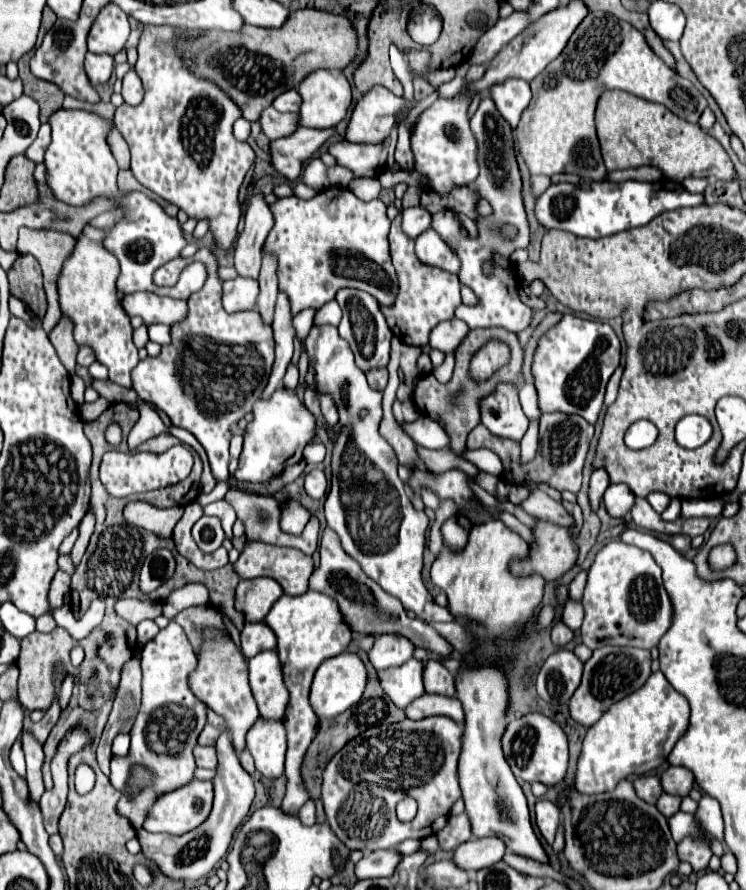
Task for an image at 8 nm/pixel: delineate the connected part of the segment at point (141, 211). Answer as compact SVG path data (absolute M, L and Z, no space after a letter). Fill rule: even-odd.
M130 192L126 198L122 196L120 208L126 208L126 218L116 224L104 240L104 246L112 250L122 268L118 276L118 290L124 296L134 292L161 292L164 296L187 300L189 295L183 294L183 290L166 290L174 287L152 288L152 274L162 264L162 260L172 260L174 256L180 256L182 248L188 244L178 220L170 218L154 200L150 200L142 192Z

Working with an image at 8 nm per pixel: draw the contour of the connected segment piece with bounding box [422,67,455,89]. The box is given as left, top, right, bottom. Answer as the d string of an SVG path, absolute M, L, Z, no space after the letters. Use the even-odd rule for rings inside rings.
M441 68L428 74L422 74L437 89L443 83L451 81L455 77L455 68Z

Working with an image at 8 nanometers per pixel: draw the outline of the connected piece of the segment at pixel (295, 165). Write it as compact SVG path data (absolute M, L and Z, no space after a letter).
M298 128L288 138L278 138L272 142L272 164L284 174L290 182L296 182L302 174L304 164L320 150L320 146L334 136L334 128L330 130L312 130Z

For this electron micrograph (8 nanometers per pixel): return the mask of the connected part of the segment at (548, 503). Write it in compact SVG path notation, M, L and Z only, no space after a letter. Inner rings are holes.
M534 490L524 502L522 508L536 518L542 518L546 522L554 522L554 524L562 524L562 526L574 526L574 518L566 512L566 508L552 500L550 496L546 496L540 490Z

